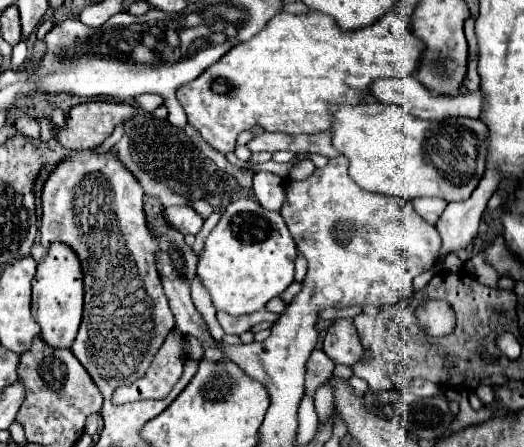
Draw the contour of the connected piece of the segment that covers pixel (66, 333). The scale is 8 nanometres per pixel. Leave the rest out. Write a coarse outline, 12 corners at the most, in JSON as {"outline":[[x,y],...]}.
{"outline":[[52,243],[32,281],[40,337],[70,347],[82,319],[76,251]]}

